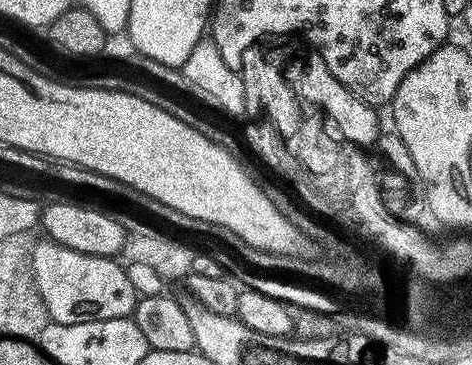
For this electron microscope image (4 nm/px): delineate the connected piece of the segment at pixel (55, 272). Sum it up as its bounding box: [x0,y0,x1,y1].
[30,241,137,325]

